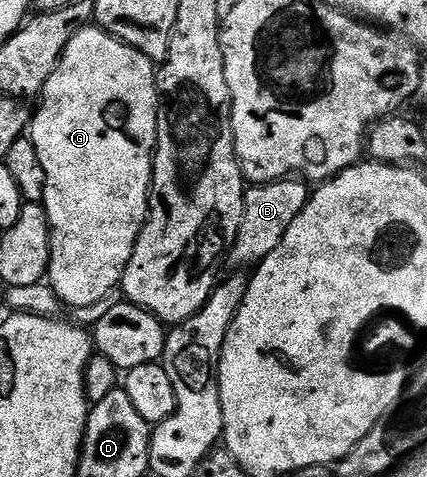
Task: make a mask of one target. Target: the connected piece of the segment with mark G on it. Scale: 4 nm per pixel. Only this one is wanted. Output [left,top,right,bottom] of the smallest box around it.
[29,24,159,308]

